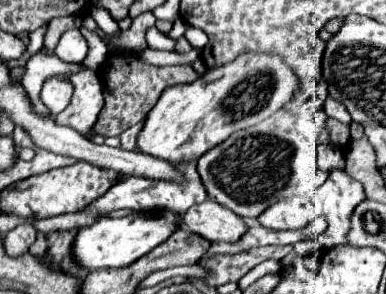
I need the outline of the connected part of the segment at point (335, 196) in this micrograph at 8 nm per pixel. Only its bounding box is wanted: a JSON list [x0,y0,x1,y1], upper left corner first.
[317,170,365,250]

